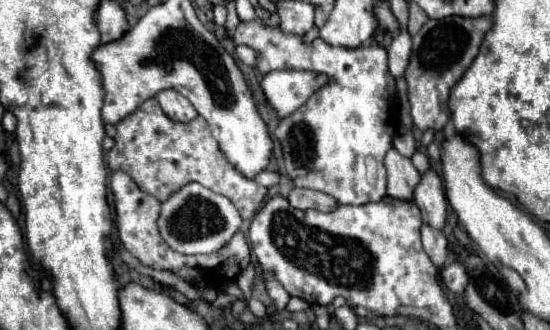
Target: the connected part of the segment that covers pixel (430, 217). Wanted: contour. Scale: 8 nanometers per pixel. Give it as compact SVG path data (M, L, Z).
M429 169L419 181L419 185L415 189L415 205L421 209L423 223L431 225L437 231L441 231L445 227L447 199L443 193L441 179L433 169Z

